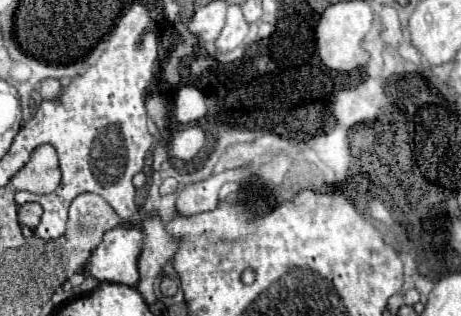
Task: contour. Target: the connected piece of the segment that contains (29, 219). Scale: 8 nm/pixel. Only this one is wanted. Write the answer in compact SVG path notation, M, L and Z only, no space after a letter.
M31 202L18 205L17 215L21 226L27 226L35 229L39 225L41 219L41 205L39 203Z

